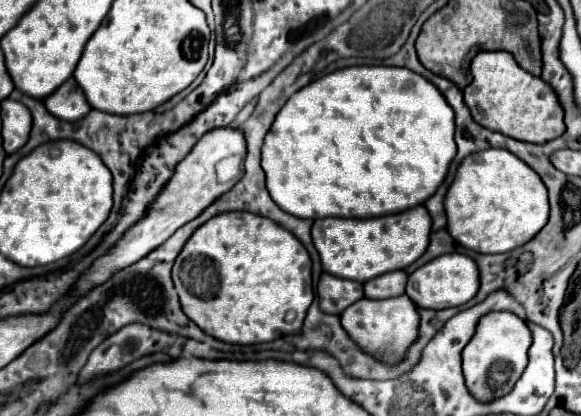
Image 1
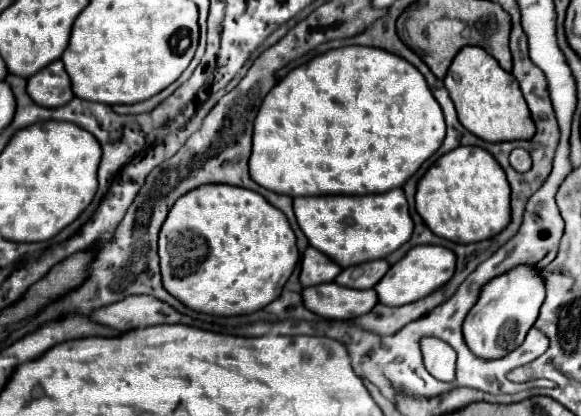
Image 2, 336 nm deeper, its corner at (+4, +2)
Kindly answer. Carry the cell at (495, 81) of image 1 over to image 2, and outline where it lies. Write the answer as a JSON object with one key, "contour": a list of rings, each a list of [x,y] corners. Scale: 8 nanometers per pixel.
{"contour":[[[463,48],[449,66],[443,82],[457,108],[461,124],[475,136],[487,142],[531,140],[535,136],[535,122],[531,120],[531,112],[527,108],[527,102],[523,100],[517,80],[509,72],[505,72],[499,62],[483,48]]]}

